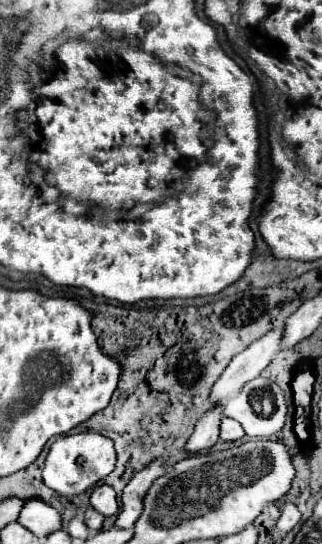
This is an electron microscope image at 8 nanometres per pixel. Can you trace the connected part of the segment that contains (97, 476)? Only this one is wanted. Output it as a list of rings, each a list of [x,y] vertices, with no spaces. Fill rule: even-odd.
[[[93,432],[69,434],[53,442],[45,460],[43,482],[51,490],[63,496],[77,496],[85,492],[87,488],[91,488],[93,484],[97,484],[99,480],[103,480],[107,474],[111,474],[113,468],[115,468],[115,448],[109,438],[101,434],[93,434]]]

